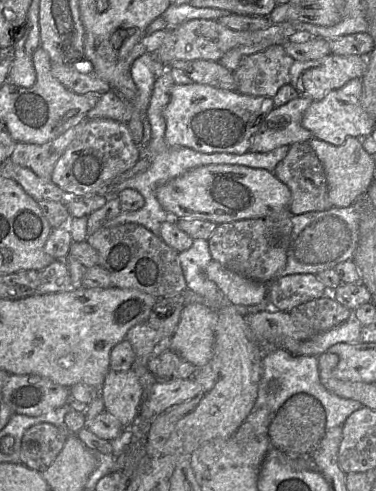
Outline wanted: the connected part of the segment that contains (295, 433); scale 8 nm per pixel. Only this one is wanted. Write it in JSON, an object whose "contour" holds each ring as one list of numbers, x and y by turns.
{"contour":[[299,393,290,397,278,410,269,426,270,446,288,458,309,458,326,434,326,412,313,396]]}

